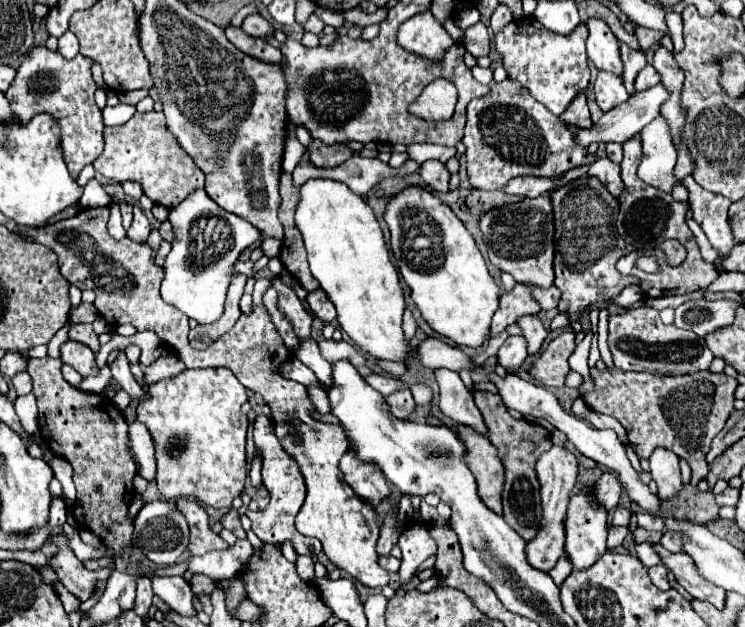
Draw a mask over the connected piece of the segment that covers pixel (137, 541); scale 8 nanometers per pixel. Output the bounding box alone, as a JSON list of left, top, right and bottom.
[132,499,188,567]

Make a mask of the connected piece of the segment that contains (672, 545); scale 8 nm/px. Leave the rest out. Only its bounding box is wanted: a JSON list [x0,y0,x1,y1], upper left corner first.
[660,531,682,553]

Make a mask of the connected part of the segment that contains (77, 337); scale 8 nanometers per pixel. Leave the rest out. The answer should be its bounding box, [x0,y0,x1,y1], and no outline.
[70,325,100,353]

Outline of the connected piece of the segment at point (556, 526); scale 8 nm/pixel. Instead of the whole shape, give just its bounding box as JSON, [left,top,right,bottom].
[528,445,578,573]

